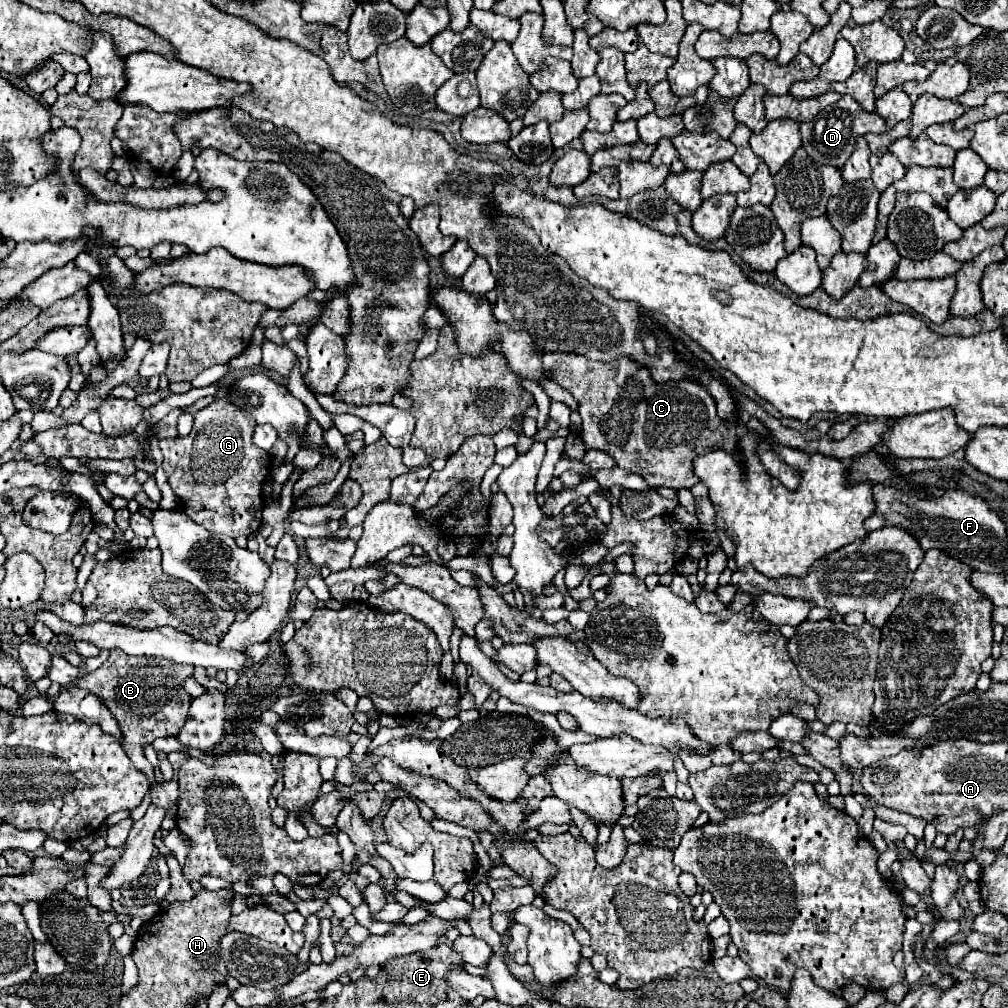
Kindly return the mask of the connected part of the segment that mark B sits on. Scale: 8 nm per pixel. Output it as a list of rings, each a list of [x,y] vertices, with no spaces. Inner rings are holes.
[[[113,649],[109,659],[95,671],[77,679],[77,687],[87,689],[89,693],[101,697],[107,709],[117,719],[117,725],[123,735],[123,749],[133,765],[153,779],[153,765],[147,761],[143,747],[151,745],[157,737],[177,735],[185,725],[191,695],[183,691],[183,679],[193,673],[193,665],[171,663],[161,657],[133,657]]]

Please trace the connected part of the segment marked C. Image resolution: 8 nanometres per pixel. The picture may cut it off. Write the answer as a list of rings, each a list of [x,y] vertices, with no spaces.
[[[543,351],[541,363],[545,373],[577,399],[577,411],[583,419],[579,439],[583,441],[585,451],[599,449],[609,453],[621,469],[641,475],[651,487],[691,489],[699,481],[691,467],[691,461],[697,455],[707,453],[709,449],[725,449],[725,451],[737,449],[739,441],[737,423],[723,421],[717,415],[713,397],[699,383],[693,383],[689,379],[657,383],[653,381],[653,375],[645,365],[637,365],[637,361],[629,357],[619,357],[611,363],[603,363],[603,361],[589,361],[587,357],[581,357],[577,353]]]

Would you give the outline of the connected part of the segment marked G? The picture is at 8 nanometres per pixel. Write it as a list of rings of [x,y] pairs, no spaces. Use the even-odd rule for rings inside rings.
[[[219,399],[217,405],[209,405],[197,411],[193,431],[187,437],[161,439],[163,469],[173,493],[183,501],[185,513],[207,531],[225,533],[229,537],[251,535],[261,525],[263,509],[263,483],[269,477],[271,455],[253,445],[253,417],[229,403]],[[197,437],[197,457],[193,441]]]

